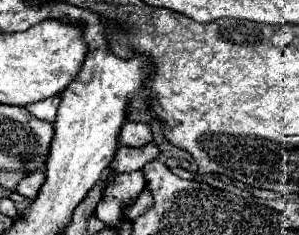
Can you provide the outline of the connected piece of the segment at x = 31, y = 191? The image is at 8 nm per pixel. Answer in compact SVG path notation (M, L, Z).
M43 172L27 174L27 176L23 176L23 178L21 178L21 182L17 184L17 192L19 192L21 196L25 196L25 198L31 198L31 200L33 200L33 198L39 194L39 188L41 188L43 180L45 180L45 174L43 174Z

